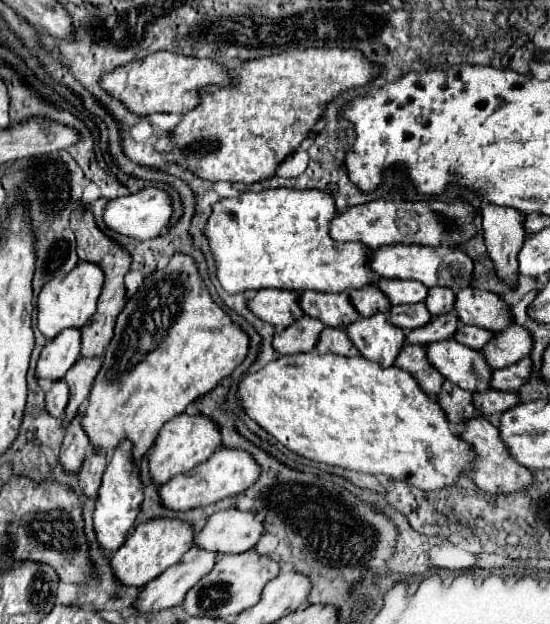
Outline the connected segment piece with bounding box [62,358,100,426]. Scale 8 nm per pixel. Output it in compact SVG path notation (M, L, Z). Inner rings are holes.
M96 358L96 362L76 362L64 376L64 382L70 388L70 400L66 406L66 418L62 422L62 426L68 426L72 422L72 418L80 412L82 404L86 404L92 382L96 378L100 370L100 358Z

